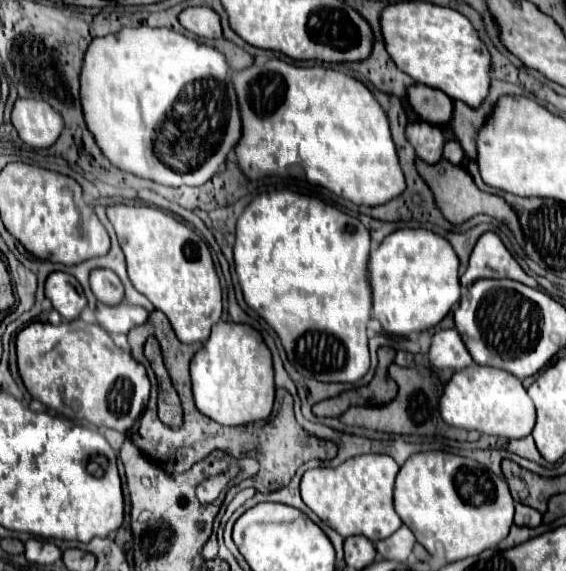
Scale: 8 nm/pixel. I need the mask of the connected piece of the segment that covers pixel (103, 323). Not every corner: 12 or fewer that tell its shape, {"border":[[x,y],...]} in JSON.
{"border":[[97,304],[95,316],[109,334],[127,334],[147,320],[133,304]]}

